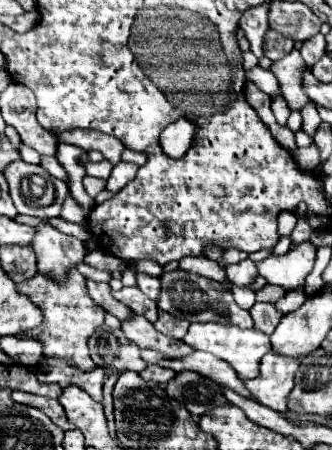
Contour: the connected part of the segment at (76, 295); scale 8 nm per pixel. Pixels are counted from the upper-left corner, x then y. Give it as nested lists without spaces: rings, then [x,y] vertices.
[[[70,269],[70,275],[66,277],[66,283],[54,283],[54,279],[46,279],[46,275],[34,275],[34,279],[26,279],[26,283],[16,285],[22,295],[26,295],[34,305],[38,305],[44,313],[44,321],[34,329],[26,331],[18,337],[30,337],[38,339],[42,343],[42,353],[44,357],[58,357],[66,359],[66,363],[82,369],[82,371],[92,371],[96,363],[88,355],[88,337],[104,323],[106,311],[98,307],[88,295],[86,295],[86,285],[84,277],[76,271]]]

